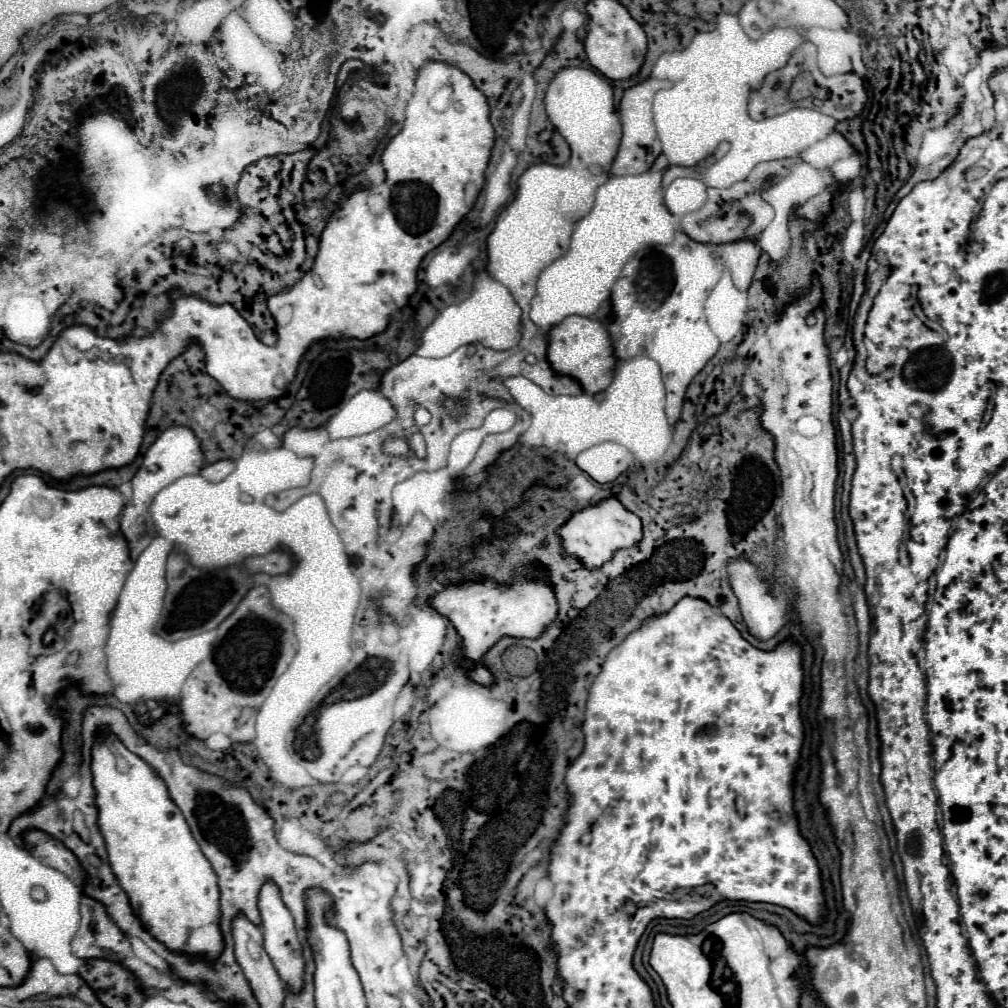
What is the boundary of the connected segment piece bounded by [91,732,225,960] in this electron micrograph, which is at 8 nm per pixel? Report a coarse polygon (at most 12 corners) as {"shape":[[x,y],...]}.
{"shape":[[107,732],[109,864],[171,952],[217,960],[217,876],[165,782]]}

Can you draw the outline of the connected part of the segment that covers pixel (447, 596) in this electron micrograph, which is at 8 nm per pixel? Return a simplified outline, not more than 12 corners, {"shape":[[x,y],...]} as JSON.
{"shape":[[525,578],[447,584],[429,606],[461,636],[467,676],[505,636],[537,638],[557,618],[553,588]]}

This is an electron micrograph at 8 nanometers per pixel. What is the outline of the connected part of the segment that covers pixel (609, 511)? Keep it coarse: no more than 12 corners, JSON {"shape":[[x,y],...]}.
{"shape":[[615,496],[573,512],[565,552],[601,568],[641,542],[643,526]]}

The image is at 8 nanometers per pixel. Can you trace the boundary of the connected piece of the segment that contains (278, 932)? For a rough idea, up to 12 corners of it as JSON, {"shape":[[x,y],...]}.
{"shape":[[279,890],[259,894],[265,952],[289,992],[301,992],[305,960]]}

